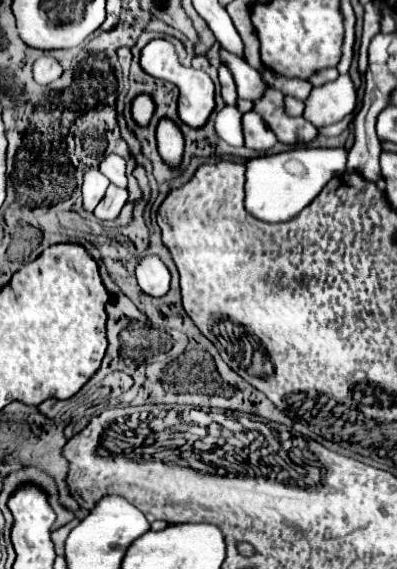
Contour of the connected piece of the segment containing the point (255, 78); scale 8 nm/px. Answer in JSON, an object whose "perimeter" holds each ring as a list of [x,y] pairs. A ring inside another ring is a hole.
{"perimeter":[[[220,49],[220,61],[228,63],[232,75],[234,75],[240,99],[256,101],[256,99],[264,97],[268,85],[262,81],[260,73],[256,69],[252,69],[244,59],[240,59],[240,57],[236,57],[236,55]]]}

